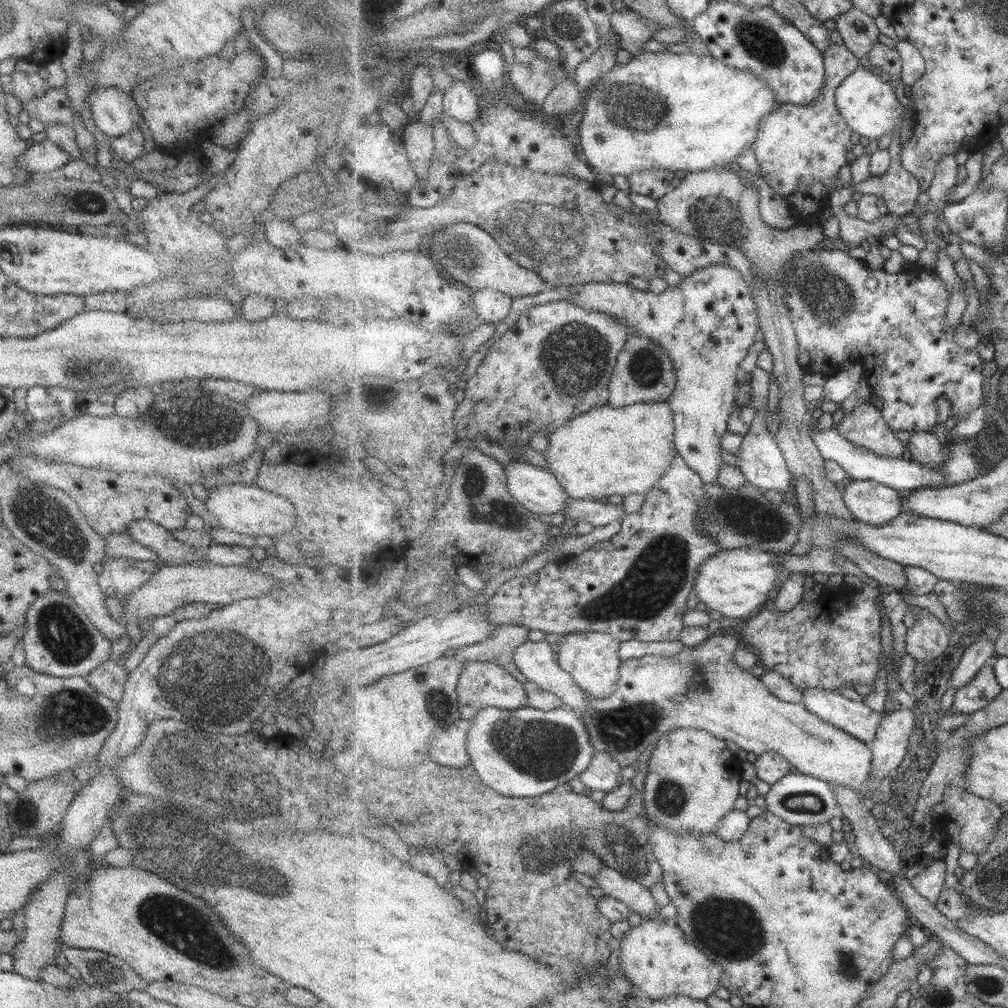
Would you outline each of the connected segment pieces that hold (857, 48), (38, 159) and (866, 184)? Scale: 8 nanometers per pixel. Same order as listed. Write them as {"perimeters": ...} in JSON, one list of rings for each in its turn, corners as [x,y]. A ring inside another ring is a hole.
{"perimeters":[[[[858,9],[849,10],[835,19],[836,30],[859,59],[867,58],[879,44],[879,28],[873,18]]],[[[44,139],[27,147],[17,156],[17,166],[33,175],[45,175],[52,170],[62,168],[69,160],[69,154],[57,144]]],[[[897,126],[891,134],[891,144],[887,148],[891,154],[889,170],[882,177],[871,176],[861,183],[855,183],[855,192],[883,198],[888,210],[901,217],[913,212],[917,198],[923,192],[919,179],[903,166],[903,149],[899,144],[903,133],[905,131]]]]}

